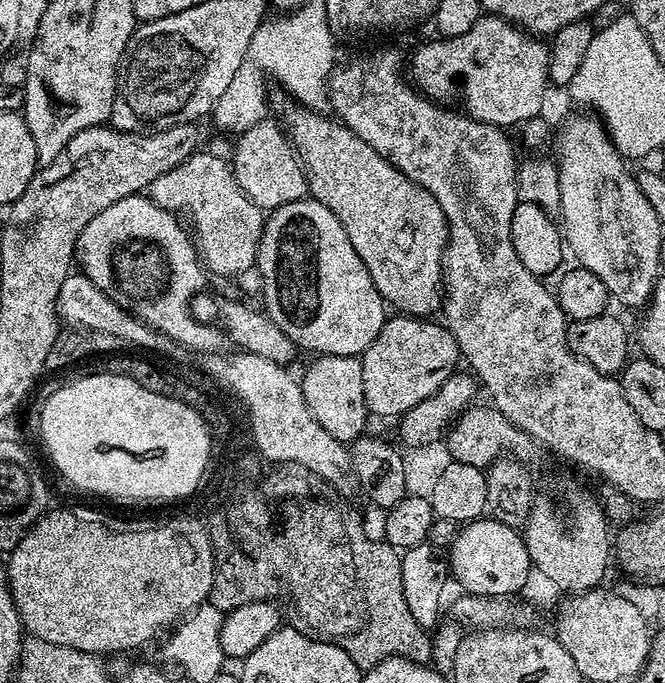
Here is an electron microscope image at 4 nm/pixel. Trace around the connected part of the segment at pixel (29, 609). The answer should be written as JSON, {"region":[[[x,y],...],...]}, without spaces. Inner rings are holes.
{"region":[[[54,508],[45,511],[44,515],[29,528],[28,533],[21,538],[18,546],[14,546],[6,556],[8,589],[28,636],[38,638],[42,642],[54,642],[54,646],[66,646],[79,652],[93,654],[128,652],[131,648],[142,647],[155,632],[160,632],[163,628],[171,629],[177,621],[187,617],[189,613],[205,603],[200,592],[198,594],[194,592],[194,582],[192,582],[196,568],[200,568],[200,562],[204,562],[204,544],[208,544],[199,524],[192,523],[192,520],[174,520],[167,523],[162,518],[156,518],[153,524],[148,520],[132,520],[129,524],[124,520],[83,520],[78,513],[71,512],[68,508]]]}

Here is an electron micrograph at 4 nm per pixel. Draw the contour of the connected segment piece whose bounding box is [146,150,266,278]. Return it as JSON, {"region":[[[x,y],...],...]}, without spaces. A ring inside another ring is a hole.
{"region":[[[197,150],[172,170],[158,174],[146,192],[167,212],[185,212],[192,219],[190,228],[197,253],[211,275],[213,272],[216,276],[240,278],[253,271],[266,212],[246,198],[227,159],[215,157],[206,150]]]}

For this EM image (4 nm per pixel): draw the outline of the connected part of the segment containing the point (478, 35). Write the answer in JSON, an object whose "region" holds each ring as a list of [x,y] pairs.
{"region":[[[482,14],[478,18],[478,22],[474,22],[474,26],[470,26],[470,30],[466,30],[466,34],[458,34],[457,36],[449,36],[447,38],[435,38],[429,44],[424,44],[416,53],[413,54],[412,60],[410,56],[410,80],[413,85],[427,99],[433,102],[448,102],[444,100],[453,100],[453,105],[463,106],[466,109],[467,115],[481,120],[484,124],[494,124],[497,128],[507,129],[508,124],[517,124],[523,126],[530,120],[537,119],[541,115],[540,112],[544,108],[544,87],[549,87],[550,81],[548,79],[548,44],[543,39],[537,38],[533,33],[515,25],[510,20],[504,20],[501,16],[494,16],[491,14]]]}

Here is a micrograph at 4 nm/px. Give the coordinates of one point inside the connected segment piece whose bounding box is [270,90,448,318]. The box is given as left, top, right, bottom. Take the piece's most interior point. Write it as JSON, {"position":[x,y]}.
{"position":[399,230]}

